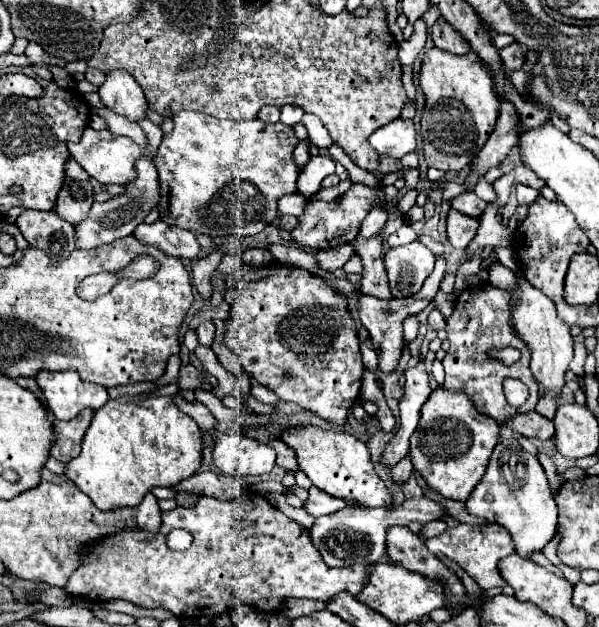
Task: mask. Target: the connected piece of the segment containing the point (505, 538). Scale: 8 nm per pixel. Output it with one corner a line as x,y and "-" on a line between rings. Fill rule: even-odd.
458,522
456,526
446,528
440,536
426,540
426,548
432,554
436,554
436,556
444,554
448,560
458,564
482,590
506,586
506,580
500,576
498,562
500,562
500,558
512,556
516,552
516,546
512,544
512,536
504,526
500,526
500,524
474,526
474,524
464,524
464,522

